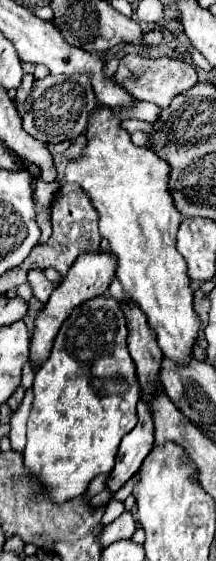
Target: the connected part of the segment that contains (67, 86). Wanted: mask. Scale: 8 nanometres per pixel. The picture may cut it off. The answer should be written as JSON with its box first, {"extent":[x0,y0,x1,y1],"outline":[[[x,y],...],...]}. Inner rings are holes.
{"extent":[17,75,95,145],"outline":[[[49,75],[45,79],[35,79],[27,101],[17,103],[17,111],[23,119],[23,129],[31,137],[47,145],[57,145],[61,141],[71,141],[83,135],[89,111],[93,107],[95,107],[95,93],[91,89],[91,81],[87,75],[71,75],[71,77]]]}

